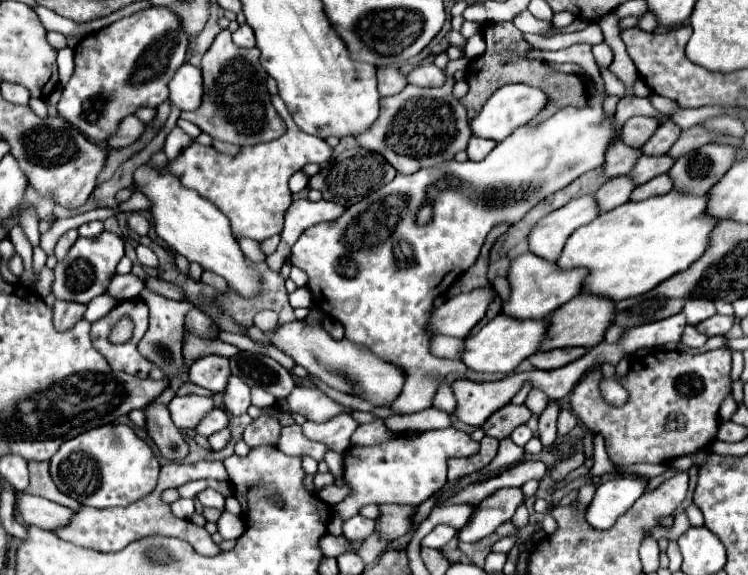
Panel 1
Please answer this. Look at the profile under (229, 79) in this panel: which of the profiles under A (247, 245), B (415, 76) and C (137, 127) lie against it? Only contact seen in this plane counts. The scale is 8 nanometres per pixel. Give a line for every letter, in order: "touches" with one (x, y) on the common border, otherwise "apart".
A: apart
B: apart
C: apart

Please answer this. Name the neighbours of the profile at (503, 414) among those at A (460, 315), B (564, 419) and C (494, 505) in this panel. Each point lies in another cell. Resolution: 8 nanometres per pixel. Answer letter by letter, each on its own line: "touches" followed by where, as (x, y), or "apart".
A: apart
B: apart
C: apart

